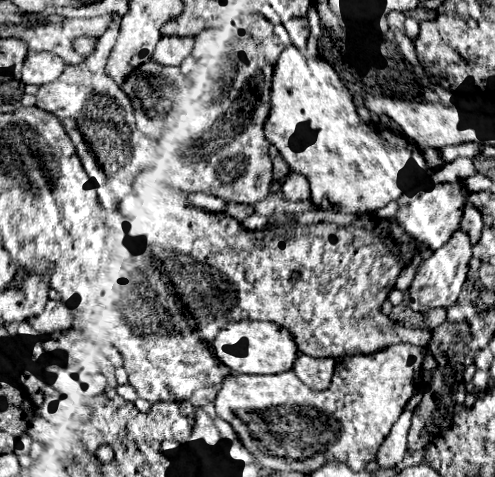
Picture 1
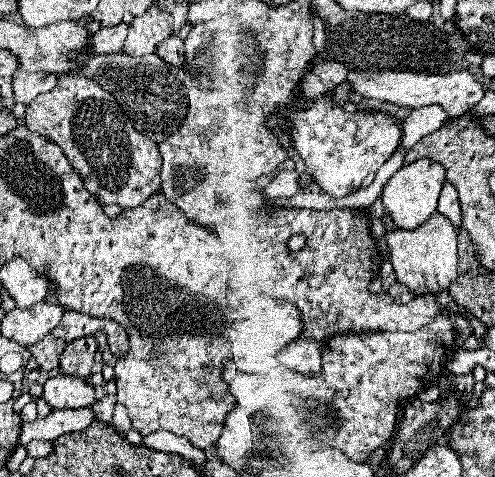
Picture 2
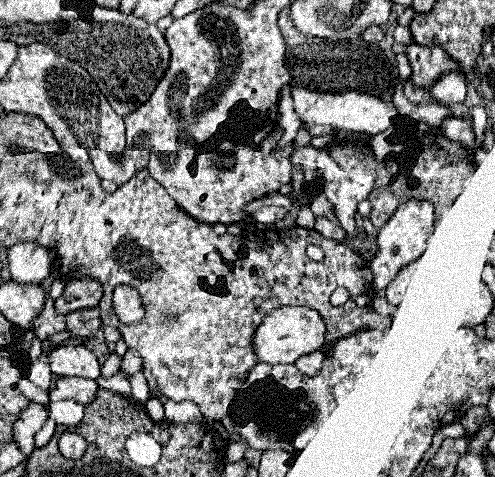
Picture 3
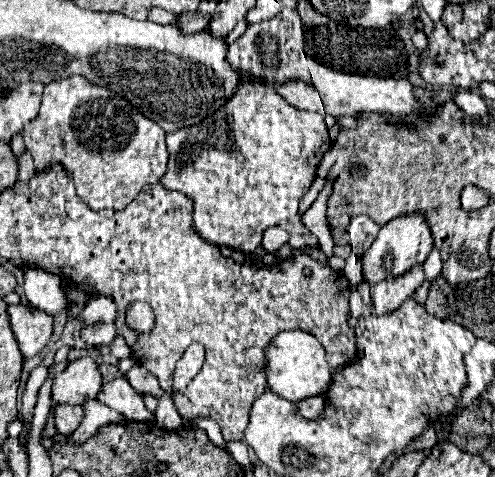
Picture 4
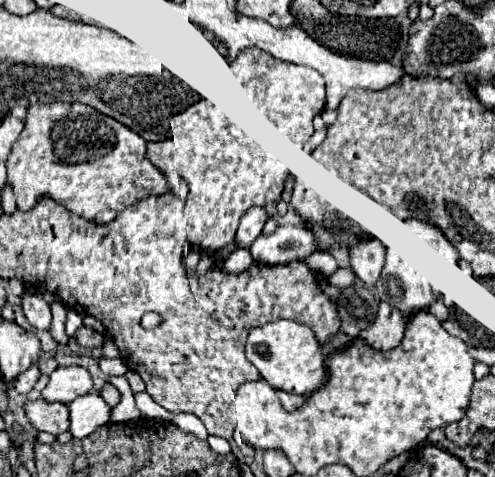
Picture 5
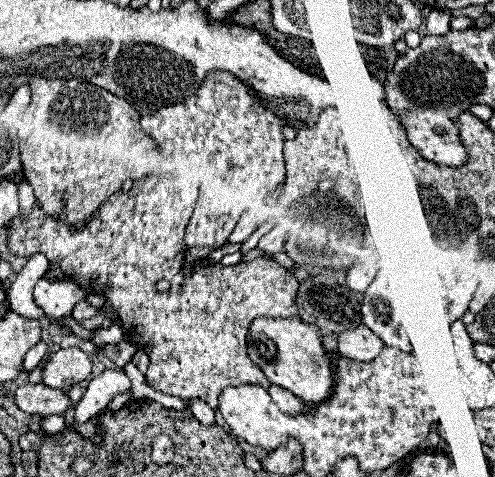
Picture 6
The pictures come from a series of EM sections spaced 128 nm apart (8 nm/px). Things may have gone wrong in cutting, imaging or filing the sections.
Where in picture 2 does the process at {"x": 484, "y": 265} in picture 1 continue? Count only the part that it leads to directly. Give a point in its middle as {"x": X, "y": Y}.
{"x": 471, "y": 158}

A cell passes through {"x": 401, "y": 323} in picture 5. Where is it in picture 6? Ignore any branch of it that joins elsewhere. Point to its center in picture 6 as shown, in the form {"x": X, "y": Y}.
{"x": 362, "y": 345}

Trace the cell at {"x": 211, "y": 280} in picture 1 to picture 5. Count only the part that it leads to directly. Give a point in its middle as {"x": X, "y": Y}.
{"x": 197, "y": 366}

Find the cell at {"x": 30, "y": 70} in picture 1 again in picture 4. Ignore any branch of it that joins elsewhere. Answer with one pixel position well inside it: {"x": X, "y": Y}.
{"x": 6, "y": 116}

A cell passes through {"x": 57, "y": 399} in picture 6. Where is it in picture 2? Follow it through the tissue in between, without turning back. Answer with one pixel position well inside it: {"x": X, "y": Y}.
{"x": 56, "y": 423}

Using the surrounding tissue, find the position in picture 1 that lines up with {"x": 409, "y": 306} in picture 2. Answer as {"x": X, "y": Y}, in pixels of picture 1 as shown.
{"x": 410, "y": 323}

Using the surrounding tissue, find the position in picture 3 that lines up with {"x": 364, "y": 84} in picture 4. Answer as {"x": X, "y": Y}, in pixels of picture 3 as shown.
{"x": 335, "y": 97}

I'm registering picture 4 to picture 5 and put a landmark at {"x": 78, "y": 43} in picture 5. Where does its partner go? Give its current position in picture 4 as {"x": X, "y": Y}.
{"x": 99, "y": 25}

